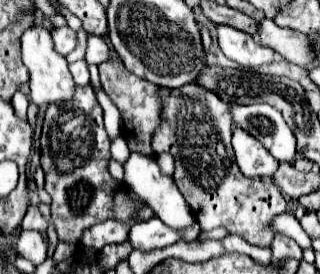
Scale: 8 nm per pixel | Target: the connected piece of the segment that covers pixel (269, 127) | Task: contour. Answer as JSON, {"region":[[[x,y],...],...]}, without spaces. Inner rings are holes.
{"region":[[[238,105],[230,111],[234,125],[256,137],[276,161],[294,161],[296,137],[282,119],[280,111],[270,105]]]}

